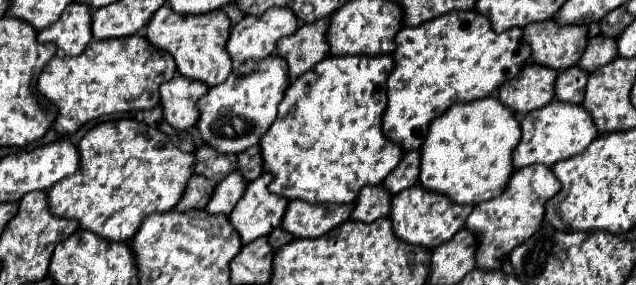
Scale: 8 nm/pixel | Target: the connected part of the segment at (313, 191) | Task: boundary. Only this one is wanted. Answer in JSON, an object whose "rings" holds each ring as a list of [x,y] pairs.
{"rings":[[[393,54],[327,56],[323,62],[315,64],[313,70],[291,82],[283,102],[279,104],[275,124],[271,124],[271,130],[267,130],[267,134],[261,138],[265,172],[275,176],[269,186],[273,194],[311,204],[349,204],[357,200],[363,186],[375,186],[385,180],[385,176],[403,158],[403,150],[395,142],[387,140],[381,128],[383,112],[387,108],[387,76],[393,72],[393,68]]]}

